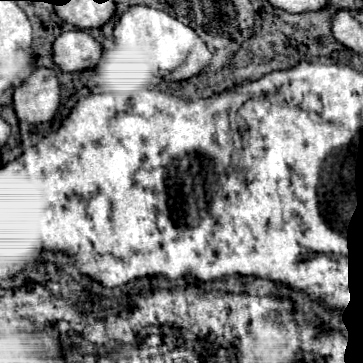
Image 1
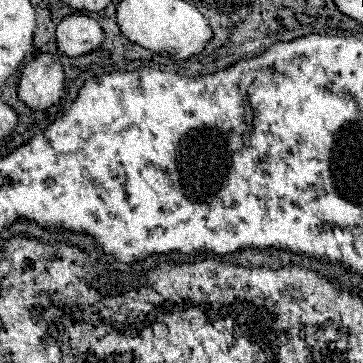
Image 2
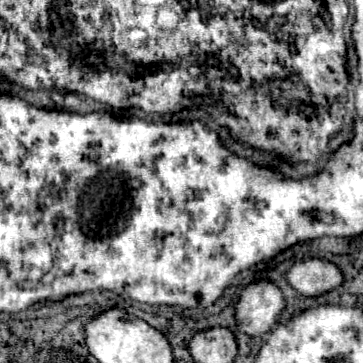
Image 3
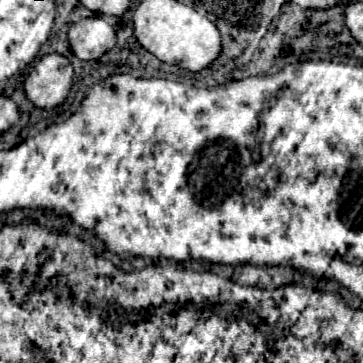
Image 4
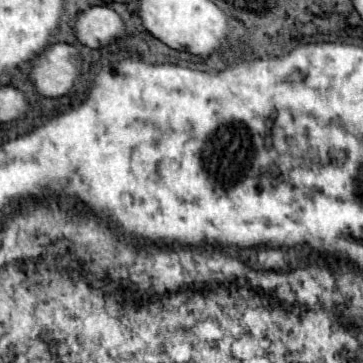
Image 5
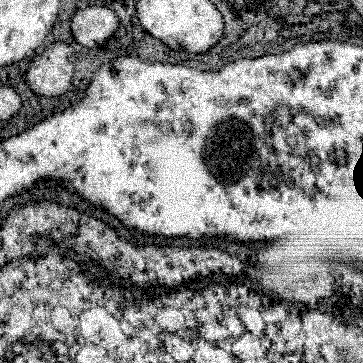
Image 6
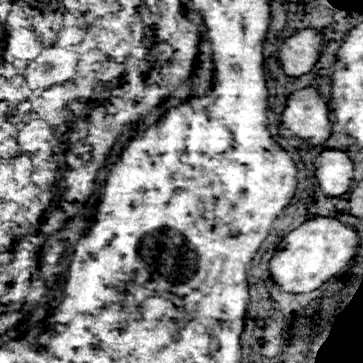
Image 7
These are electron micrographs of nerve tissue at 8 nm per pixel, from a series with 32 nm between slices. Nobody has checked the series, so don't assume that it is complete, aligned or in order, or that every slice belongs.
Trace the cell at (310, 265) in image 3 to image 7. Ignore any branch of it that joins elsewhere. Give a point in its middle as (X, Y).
(301, 52)

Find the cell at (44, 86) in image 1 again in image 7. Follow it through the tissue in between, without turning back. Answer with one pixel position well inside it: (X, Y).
(305, 114)

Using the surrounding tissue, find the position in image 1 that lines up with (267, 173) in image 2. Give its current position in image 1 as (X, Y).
(254, 198)

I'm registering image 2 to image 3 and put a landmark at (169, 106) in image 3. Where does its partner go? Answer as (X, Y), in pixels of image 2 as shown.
(156, 267)

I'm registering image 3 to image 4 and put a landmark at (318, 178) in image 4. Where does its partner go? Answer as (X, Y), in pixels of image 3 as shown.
(0, 197)

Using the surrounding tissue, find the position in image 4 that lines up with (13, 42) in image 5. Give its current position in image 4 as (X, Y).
(3, 51)

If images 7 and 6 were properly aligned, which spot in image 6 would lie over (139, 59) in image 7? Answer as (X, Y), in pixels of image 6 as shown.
(58, 248)

